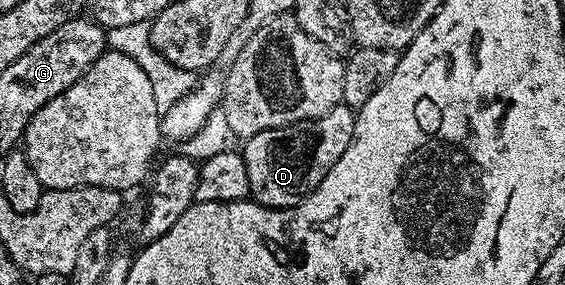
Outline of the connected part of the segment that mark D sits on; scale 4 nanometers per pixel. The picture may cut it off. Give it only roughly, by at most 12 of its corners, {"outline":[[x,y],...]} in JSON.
{"outline":[[354,108],[244,140],[249,199],[299,205],[355,137]]}

